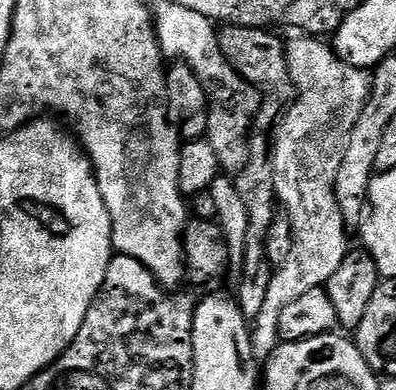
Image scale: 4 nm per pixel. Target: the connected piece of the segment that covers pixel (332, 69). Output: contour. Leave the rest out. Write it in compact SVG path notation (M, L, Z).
M289 39L286 44L288 69L292 75L293 85L298 89L298 95L284 113L274 136L276 198L292 220L294 246L290 258L286 258L286 262L282 262L273 271L270 290L266 290L266 302L262 305L262 314L258 314L250 328L252 352L260 362L267 361L278 347L282 310L286 310L286 306L290 306L294 298L302 298L302 294L310 294L310 290L315 288L324 288L330 274L334 274L334 270L338 270L338 266L342 266L342 262L348 257L350 232L342 218L342 210L338 208L334 182L338 182L338 169L342 166L346 146L350 146L350 130L354 130L354 122L358 122L358 114L362 114L370 91L370 76L365 69L356 68L353 64L341 60L323 39L300 39L304 40Z

